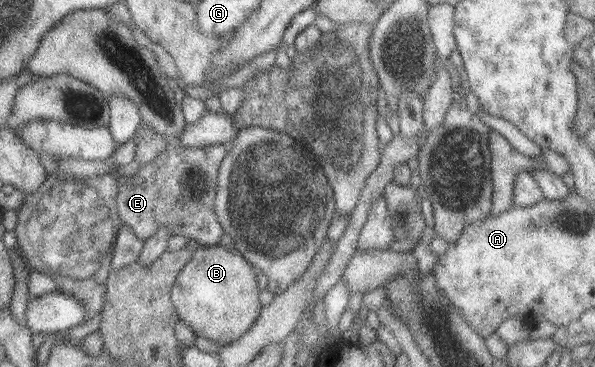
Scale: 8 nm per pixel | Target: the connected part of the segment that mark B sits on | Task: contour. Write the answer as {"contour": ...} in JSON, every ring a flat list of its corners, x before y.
{"contour":[[219,245,196,246,189,261,179,270,169,291,172,309,194,336,213,340,220,348,230,344,251,327,261,302,255,276,257,271,238,253]]}

